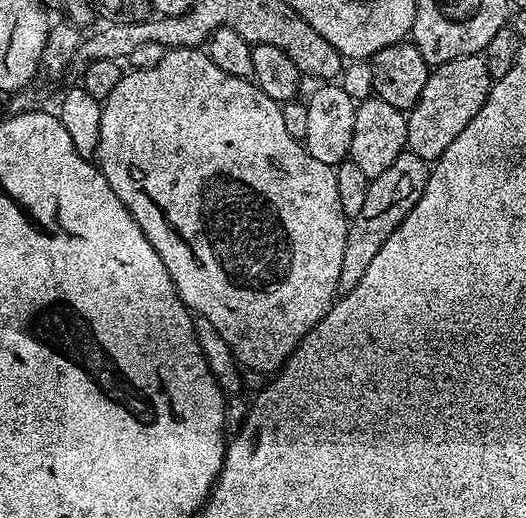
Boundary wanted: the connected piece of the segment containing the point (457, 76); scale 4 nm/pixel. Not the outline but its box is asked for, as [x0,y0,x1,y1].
[407,55,491,162]

